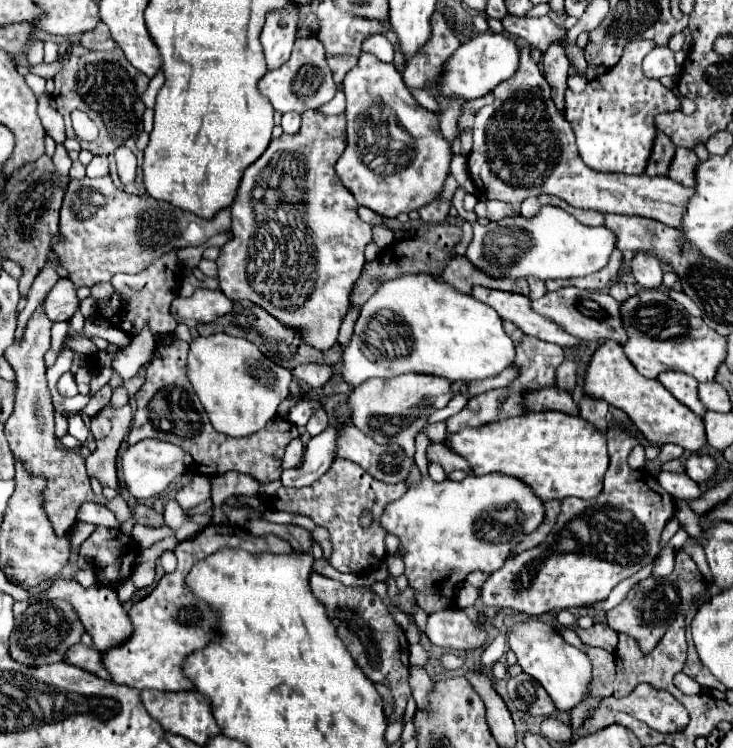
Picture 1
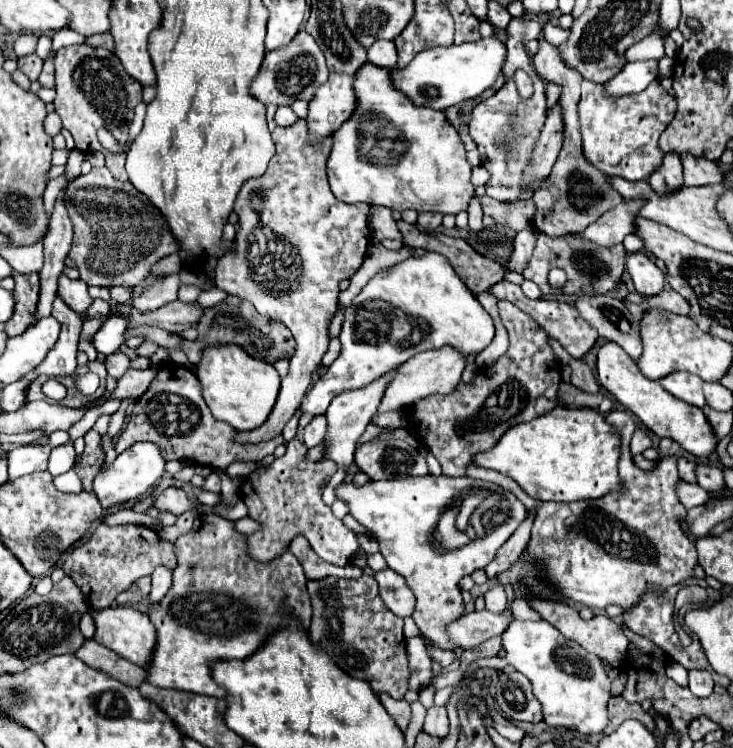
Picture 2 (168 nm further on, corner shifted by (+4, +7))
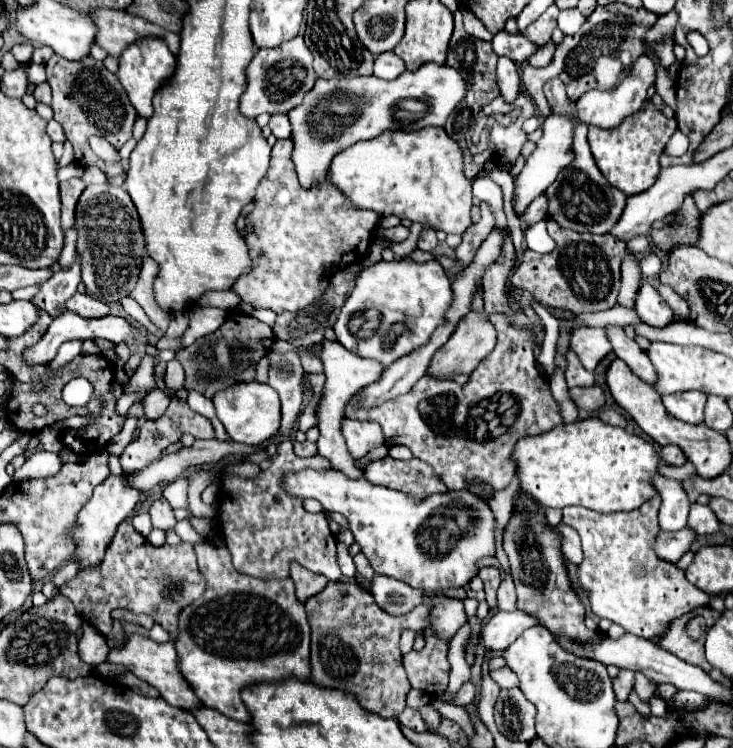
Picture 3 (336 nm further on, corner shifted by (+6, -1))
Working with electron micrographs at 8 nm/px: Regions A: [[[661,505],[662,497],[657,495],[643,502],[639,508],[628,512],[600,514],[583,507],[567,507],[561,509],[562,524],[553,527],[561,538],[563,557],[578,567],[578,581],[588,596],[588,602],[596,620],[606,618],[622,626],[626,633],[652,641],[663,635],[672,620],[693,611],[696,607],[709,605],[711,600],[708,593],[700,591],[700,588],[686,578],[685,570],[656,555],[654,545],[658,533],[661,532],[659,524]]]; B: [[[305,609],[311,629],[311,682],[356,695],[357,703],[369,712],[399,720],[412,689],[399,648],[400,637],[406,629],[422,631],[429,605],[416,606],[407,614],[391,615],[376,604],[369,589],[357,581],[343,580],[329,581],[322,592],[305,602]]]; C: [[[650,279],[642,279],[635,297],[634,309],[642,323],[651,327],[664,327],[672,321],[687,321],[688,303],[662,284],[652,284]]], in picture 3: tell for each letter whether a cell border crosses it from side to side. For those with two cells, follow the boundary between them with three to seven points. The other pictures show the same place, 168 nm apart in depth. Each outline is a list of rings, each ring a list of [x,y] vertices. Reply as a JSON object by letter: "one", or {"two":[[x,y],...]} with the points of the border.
{"A":{"two":[[562,524],[570,525],[578,533],[582,553],[579,565]]},"B":"one","C":{"two":[[656,284],[657,292],[673,312],[675,320]]}}

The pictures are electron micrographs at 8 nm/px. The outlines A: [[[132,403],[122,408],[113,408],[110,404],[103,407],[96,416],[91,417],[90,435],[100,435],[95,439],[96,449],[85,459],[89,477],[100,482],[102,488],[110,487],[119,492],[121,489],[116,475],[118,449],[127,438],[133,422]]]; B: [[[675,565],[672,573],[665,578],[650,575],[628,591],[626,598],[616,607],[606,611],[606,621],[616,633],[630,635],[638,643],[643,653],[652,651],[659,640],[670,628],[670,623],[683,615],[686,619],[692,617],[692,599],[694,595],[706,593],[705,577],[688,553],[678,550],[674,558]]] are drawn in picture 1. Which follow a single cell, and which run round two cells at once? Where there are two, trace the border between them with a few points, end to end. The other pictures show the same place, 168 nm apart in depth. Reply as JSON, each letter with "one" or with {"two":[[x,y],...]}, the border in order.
{"A":"one","B":"one"}

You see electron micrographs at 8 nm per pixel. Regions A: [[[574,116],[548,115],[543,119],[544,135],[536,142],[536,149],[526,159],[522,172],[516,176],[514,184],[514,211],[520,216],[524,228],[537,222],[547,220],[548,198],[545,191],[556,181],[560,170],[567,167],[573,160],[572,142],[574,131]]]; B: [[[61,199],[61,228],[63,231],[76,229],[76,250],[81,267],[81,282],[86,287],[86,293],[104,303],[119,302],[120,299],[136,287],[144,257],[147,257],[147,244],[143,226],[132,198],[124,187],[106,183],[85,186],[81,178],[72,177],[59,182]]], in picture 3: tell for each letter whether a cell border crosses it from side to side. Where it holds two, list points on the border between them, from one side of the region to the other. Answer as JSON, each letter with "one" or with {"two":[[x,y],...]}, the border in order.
{"A":{"two":[[544,194],[538,195],[520,216]]},"B":{"two":[[85,186],[75,203],[73,228]]}}

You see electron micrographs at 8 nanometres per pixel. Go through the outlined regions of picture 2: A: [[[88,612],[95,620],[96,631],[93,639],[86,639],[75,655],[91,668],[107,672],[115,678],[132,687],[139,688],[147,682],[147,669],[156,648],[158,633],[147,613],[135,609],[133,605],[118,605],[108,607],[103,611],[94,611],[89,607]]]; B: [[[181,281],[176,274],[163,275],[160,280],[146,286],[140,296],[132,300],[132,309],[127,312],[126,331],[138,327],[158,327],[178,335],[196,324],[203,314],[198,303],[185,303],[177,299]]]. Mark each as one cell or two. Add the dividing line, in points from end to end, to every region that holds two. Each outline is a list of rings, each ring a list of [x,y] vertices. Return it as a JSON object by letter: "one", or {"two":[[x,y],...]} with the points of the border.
{"A":{"two":[[93,638],[97,643],[104,645],[146,669]]},"B":{"two":[[177,299],[148,311],[140,311],[135,307],[133,308]]}}

